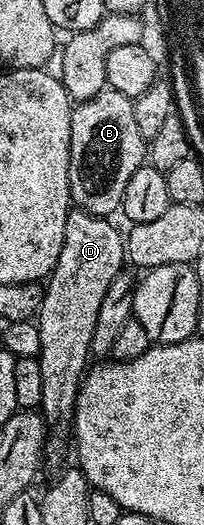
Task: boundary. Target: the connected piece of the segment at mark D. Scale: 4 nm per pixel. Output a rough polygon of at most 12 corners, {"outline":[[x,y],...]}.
{"outline":[[70,209],[35,315],[44,465],[60,471],[125,238]]}

